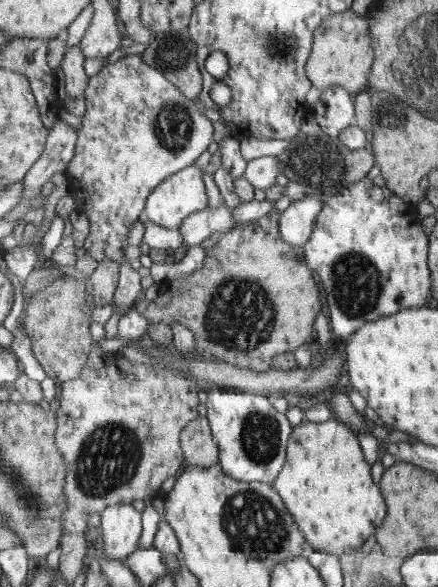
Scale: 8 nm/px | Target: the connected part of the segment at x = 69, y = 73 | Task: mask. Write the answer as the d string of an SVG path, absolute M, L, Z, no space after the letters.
M78 43L68 50L61 65L66 73L66 91L71 100L84 99L85 90L89 86L90 77L84 66L85 60L85 54Z

